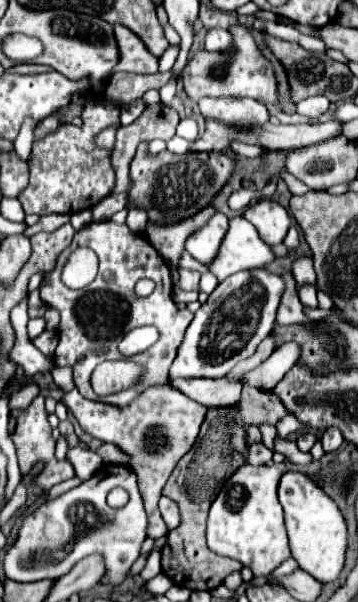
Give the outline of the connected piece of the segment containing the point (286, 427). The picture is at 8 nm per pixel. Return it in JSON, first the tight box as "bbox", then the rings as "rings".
{"bbox":[275,415,306,437],"rings":[[[285,415],[283,419],[277,421],[275,427],[277,427],[278,435],[281,435],[281,437],[287,437],[287,435],[293,433],[293,431],[306,428],[306,425],[303,425],[303,423],[301,423],[296,417],[293,417],[293,415]]]}

